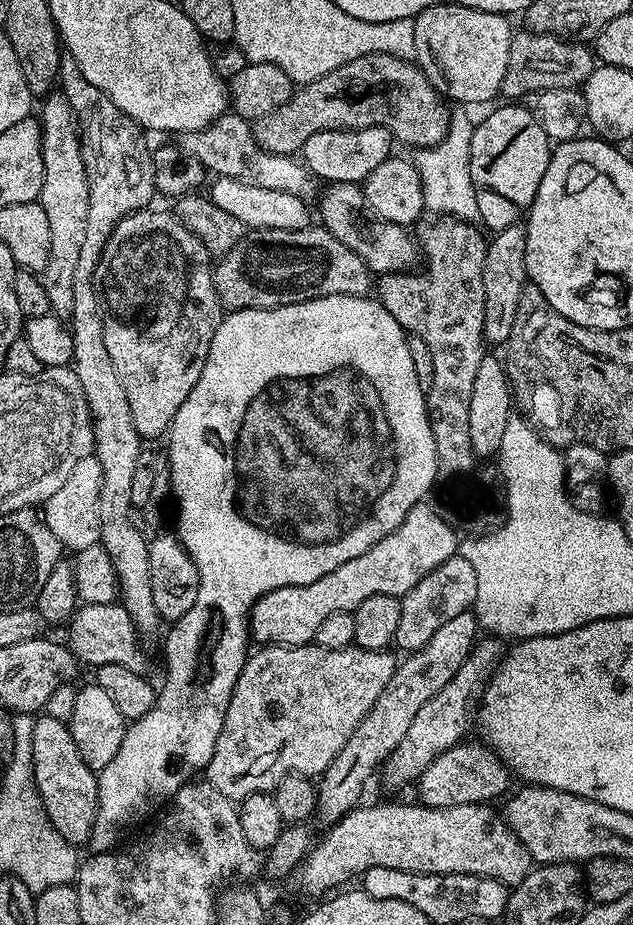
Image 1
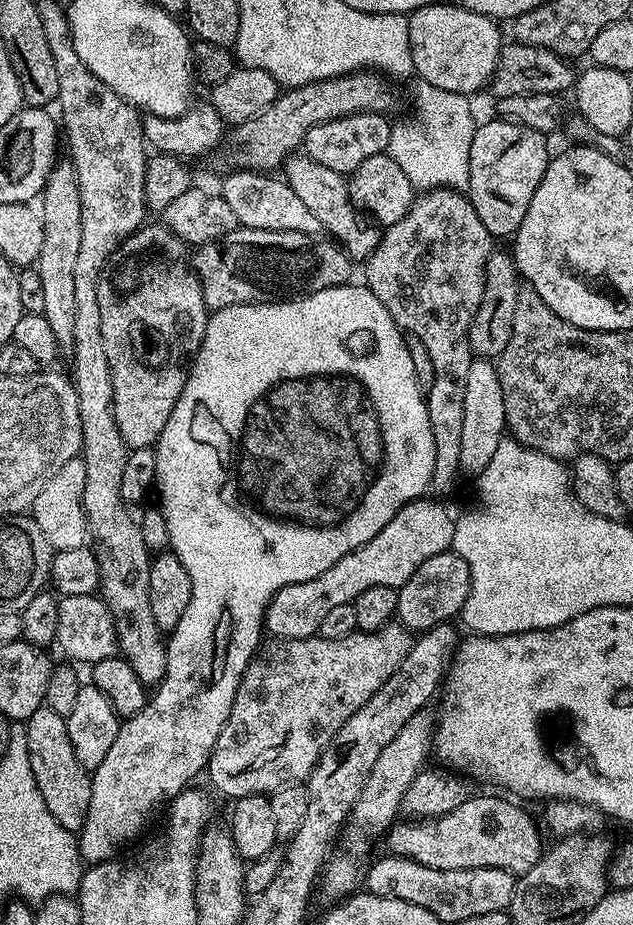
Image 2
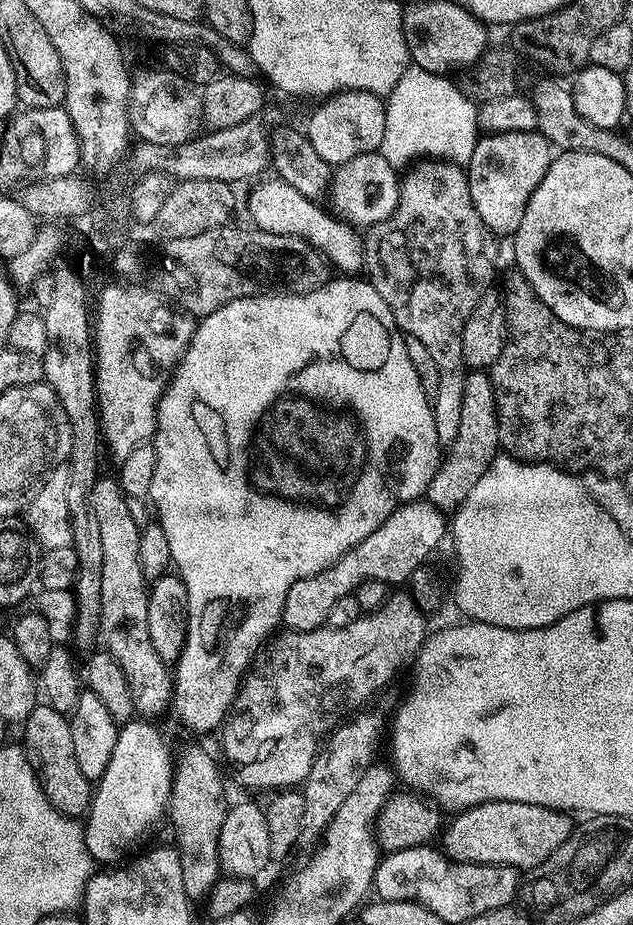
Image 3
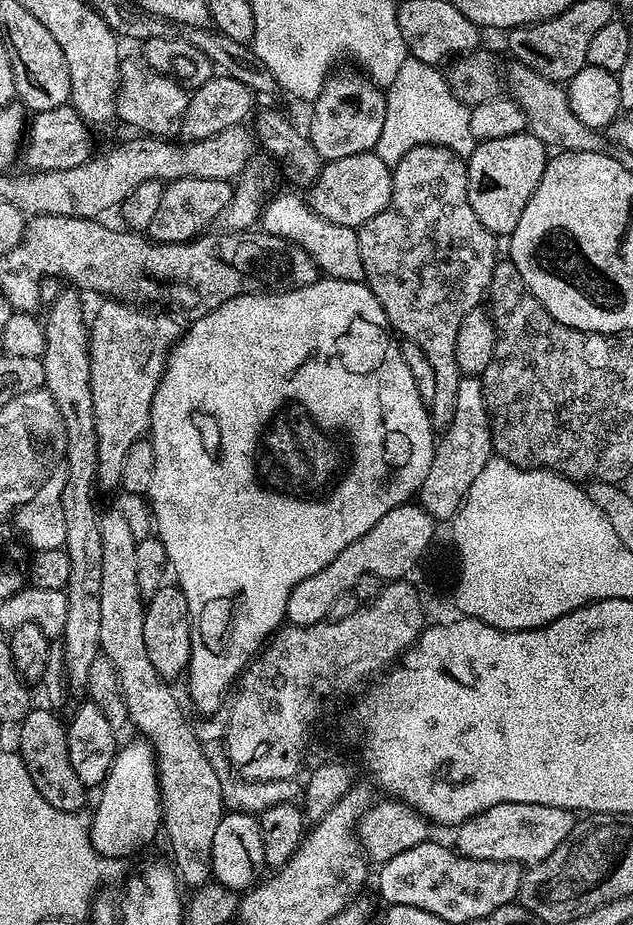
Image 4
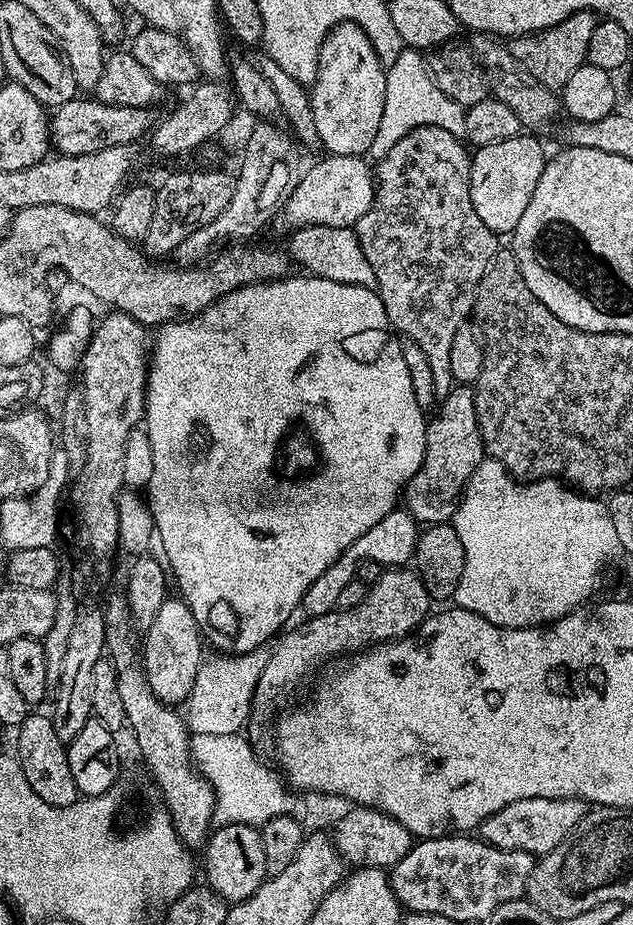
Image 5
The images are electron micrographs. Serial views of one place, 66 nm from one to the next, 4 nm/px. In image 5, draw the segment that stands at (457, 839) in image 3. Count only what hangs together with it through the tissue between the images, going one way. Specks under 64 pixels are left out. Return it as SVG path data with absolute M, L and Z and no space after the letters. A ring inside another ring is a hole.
M522 798L490 814L480 824L478 836L495 848L522 850L539 858L554 850L554 846L558 846L572 833L572 828L578 826L585 811L585 801L579 798Z

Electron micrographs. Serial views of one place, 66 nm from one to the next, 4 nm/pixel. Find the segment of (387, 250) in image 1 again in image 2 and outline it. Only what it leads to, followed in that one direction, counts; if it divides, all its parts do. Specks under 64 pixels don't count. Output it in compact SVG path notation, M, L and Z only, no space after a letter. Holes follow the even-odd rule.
M292 154L282 165L282 176L290 190L294 190L299 200L313 212L314 218L318 218L321 229L335 240L353 261L367 261L376 251L376 247L380 245L381 229L352 203L347 179L341 173L330 170L330 166L322 166L322 162L314 162L314 158L306 154Z

